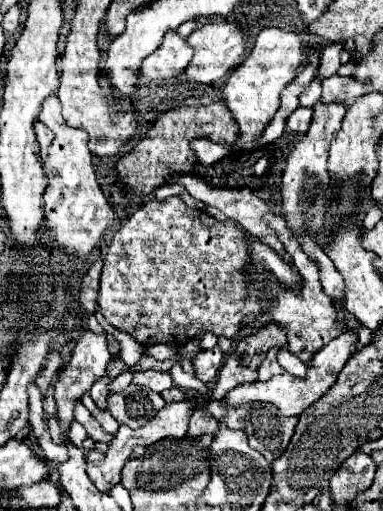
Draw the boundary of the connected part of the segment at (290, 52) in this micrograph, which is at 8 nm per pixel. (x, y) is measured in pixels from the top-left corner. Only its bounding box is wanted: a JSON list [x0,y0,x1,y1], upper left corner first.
[220,28,302,150]

